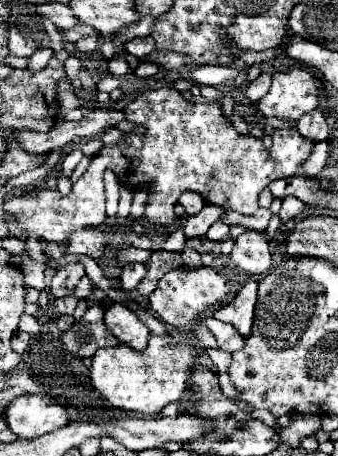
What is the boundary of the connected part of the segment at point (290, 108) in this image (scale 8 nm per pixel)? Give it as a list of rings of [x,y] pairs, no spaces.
[[[295,67],[289,73],[275,73],[269,93],[255,105],[265,117],[297,121],[317,107],[317,95],[319,87],[315,77]]]

